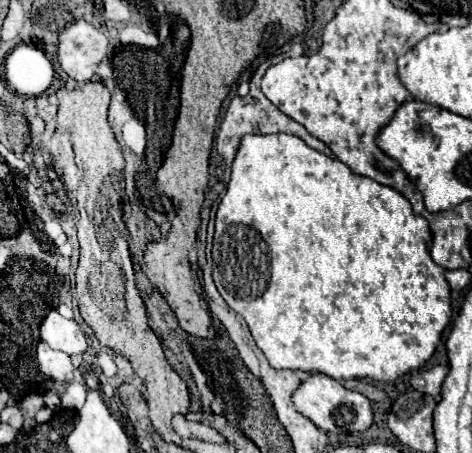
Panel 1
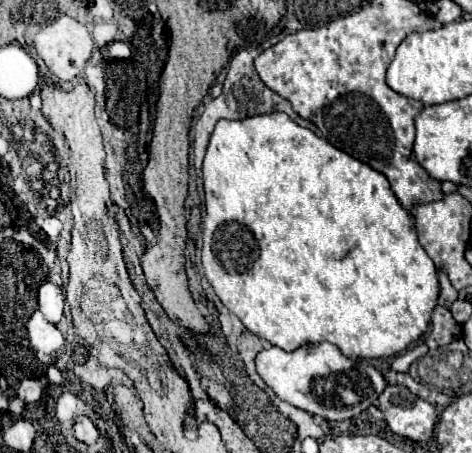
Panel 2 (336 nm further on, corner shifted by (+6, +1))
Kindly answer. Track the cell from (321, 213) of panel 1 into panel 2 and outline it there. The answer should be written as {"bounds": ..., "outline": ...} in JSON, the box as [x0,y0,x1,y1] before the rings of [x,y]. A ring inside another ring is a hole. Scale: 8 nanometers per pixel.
{"bounds":[202,112,440,358],"outline":[[[284,112],[252,116],[246,120],[220,120],[210,138],[202,172],[206,192],[206,218],[202,226],[204,274],[222,304],[230,312],[234,312],[252,334],[286,352],[294,352],[300,346],[328,340],[336,344],[346,358],[392,358],[396,354],[402,354],[426,332],[440,294],[436,266],[418,242],[416,226],[410,214],[398,204],[386,176],[374,172],[368,164],[362,164],[346,152],[334,148],[326,140],[318,138],[312,130],[294,124]]]}

